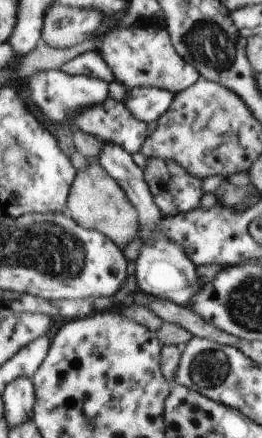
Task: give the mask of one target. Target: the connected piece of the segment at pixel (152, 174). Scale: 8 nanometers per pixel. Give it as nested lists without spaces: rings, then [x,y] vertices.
[[[153,157],[144,170],[155,203],[164,216],[189,214],[201,207],[204,179],[191,175],[181,163]]]

